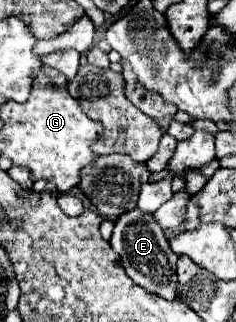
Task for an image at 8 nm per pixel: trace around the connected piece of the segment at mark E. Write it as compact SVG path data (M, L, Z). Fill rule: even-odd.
M140 209L134 211L126 211L126 215L120 215L114 223L114 231L112 231L112 239L110 239L112 249L120 255L122 259L122 267L126 271L126 275L140 287L144 287L146 291L164 297L164 299L176 299L176 263L178 263L178 255L170 249L168 239L164 235L164 231L158 227L158 223L154 223L154 215L152 213L144 213Z

